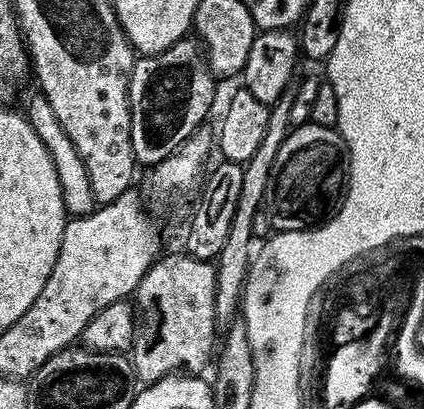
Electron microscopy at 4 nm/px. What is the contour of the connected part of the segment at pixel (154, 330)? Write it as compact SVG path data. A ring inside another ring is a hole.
M184 252L167 254L158 257L157 261L150 266L135 291L135 299L137 298L135 306L139 311L139 321L133 332L131 361L134 375L140 381L142 378L142 383L145 384L157 382L168 374L178 372L188 372L194 376L200 375L201 369L208 362L210 365L214 361L215 347L219 342L219 327L215 316L216 265L213 262L192 258L190 254Z

